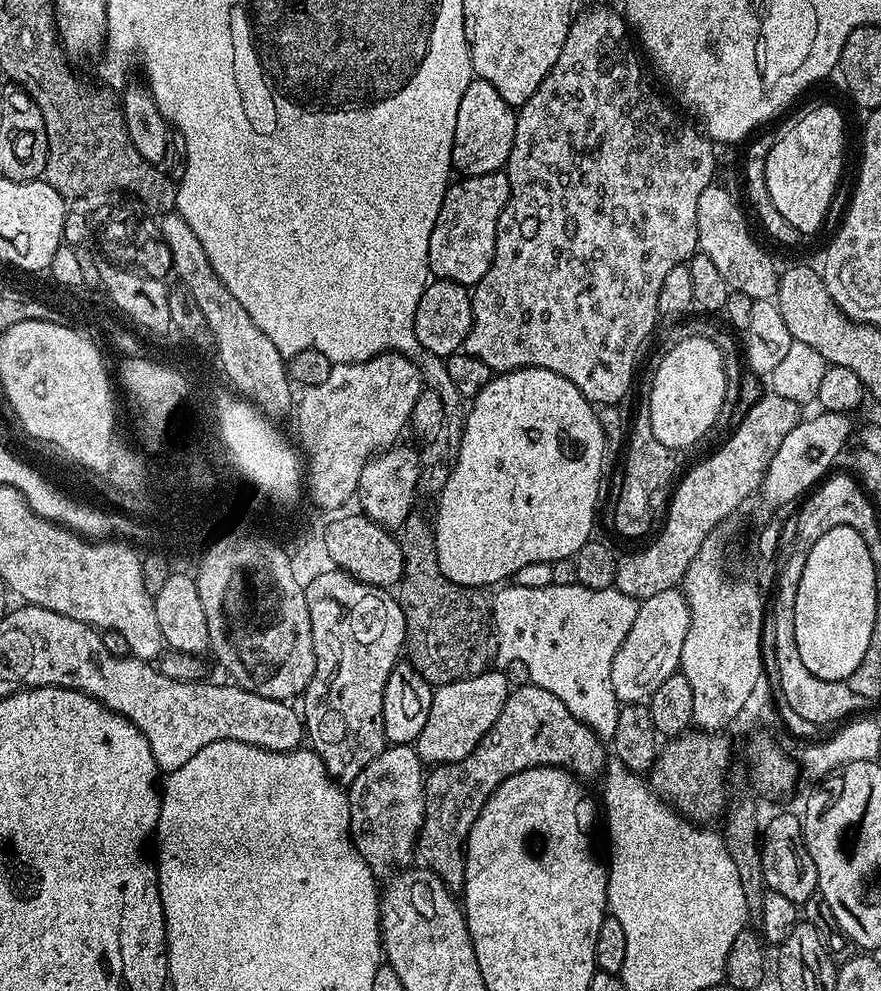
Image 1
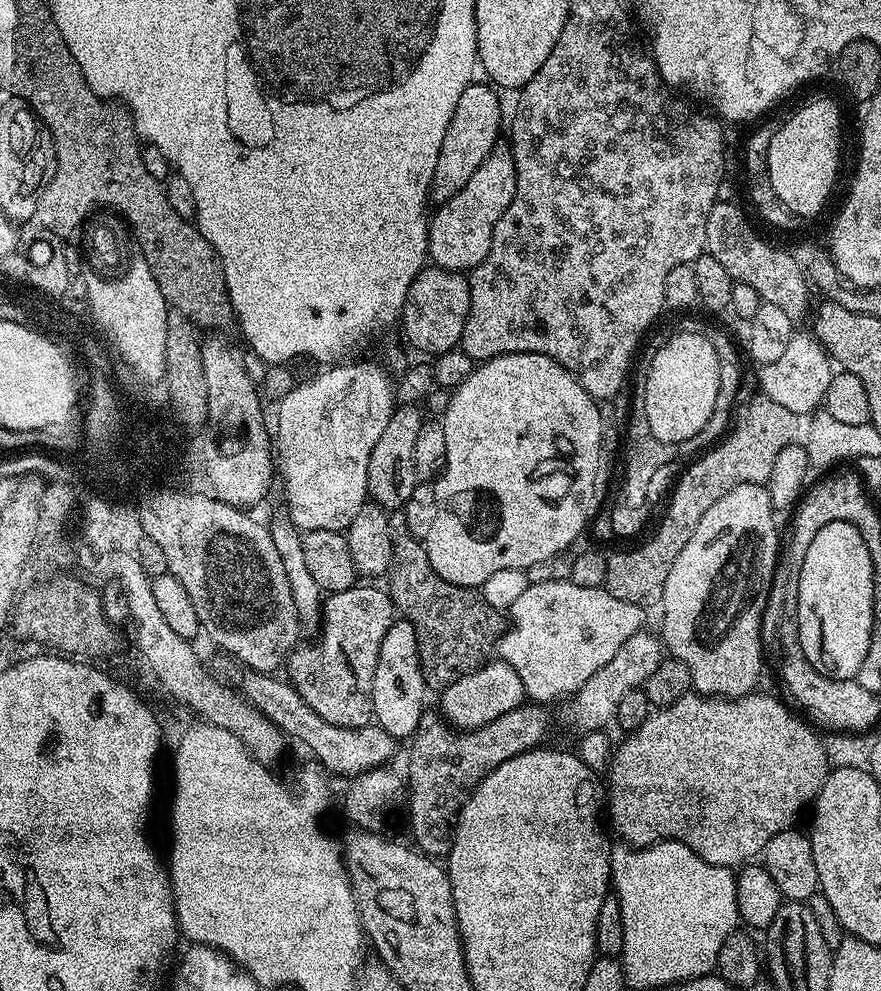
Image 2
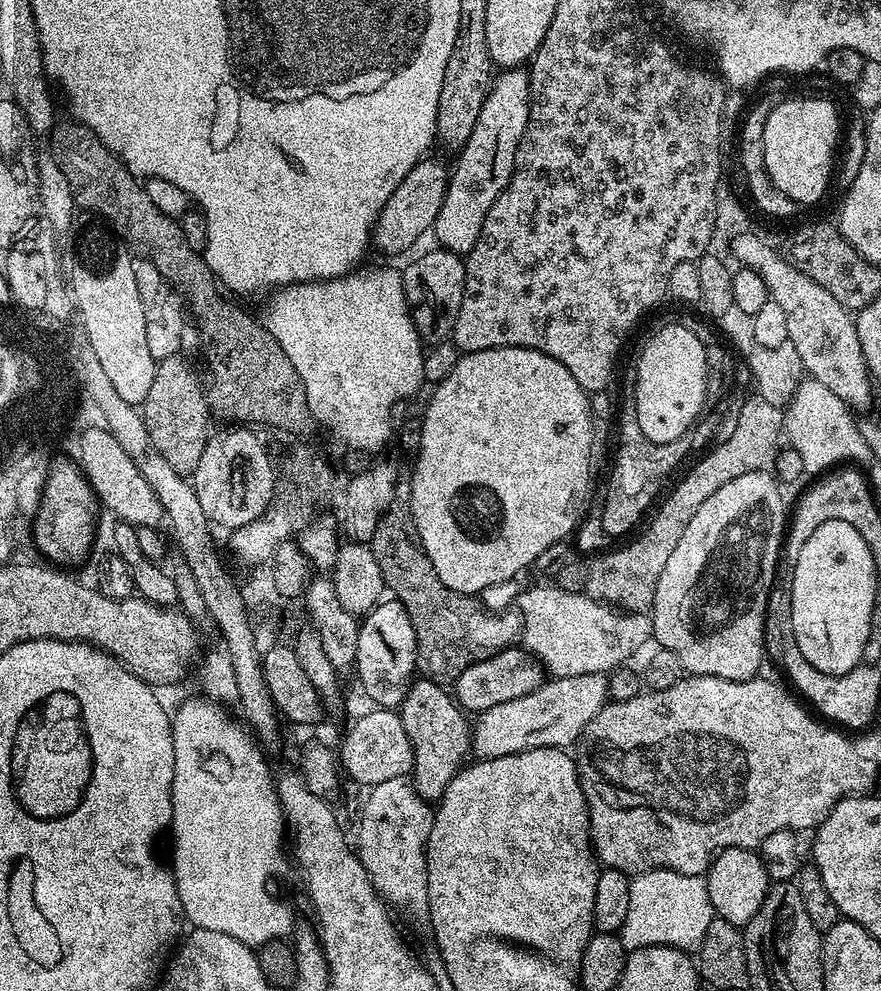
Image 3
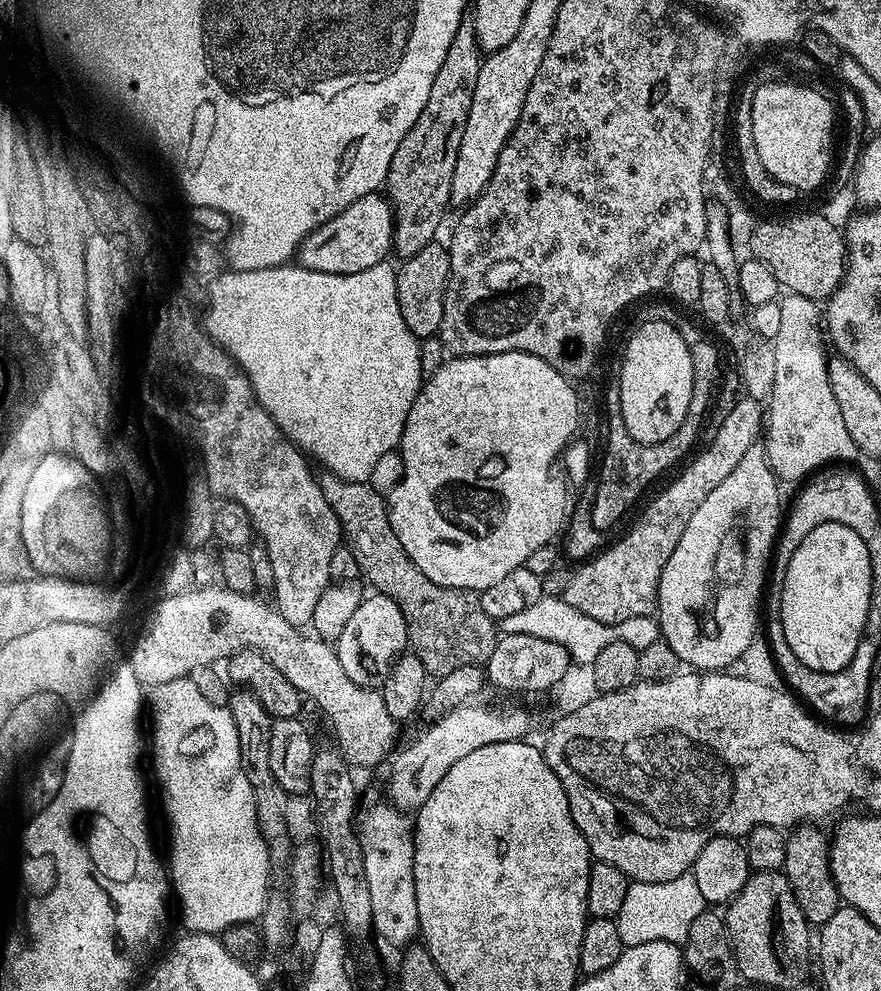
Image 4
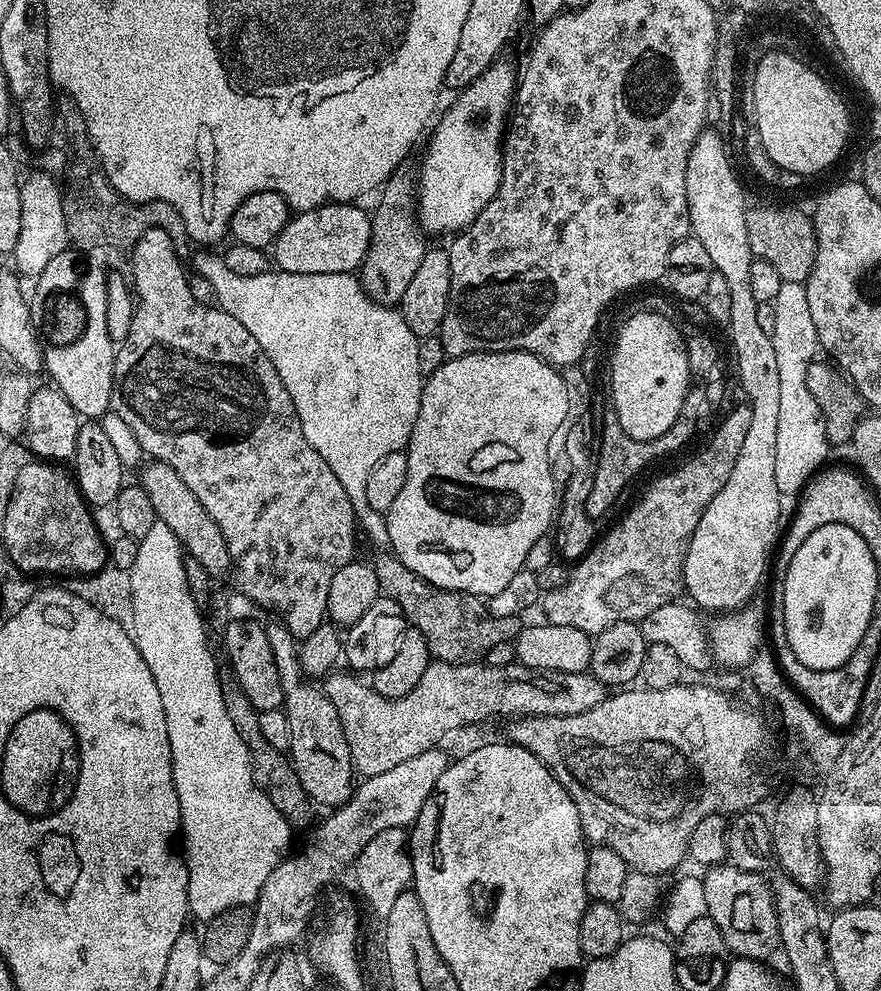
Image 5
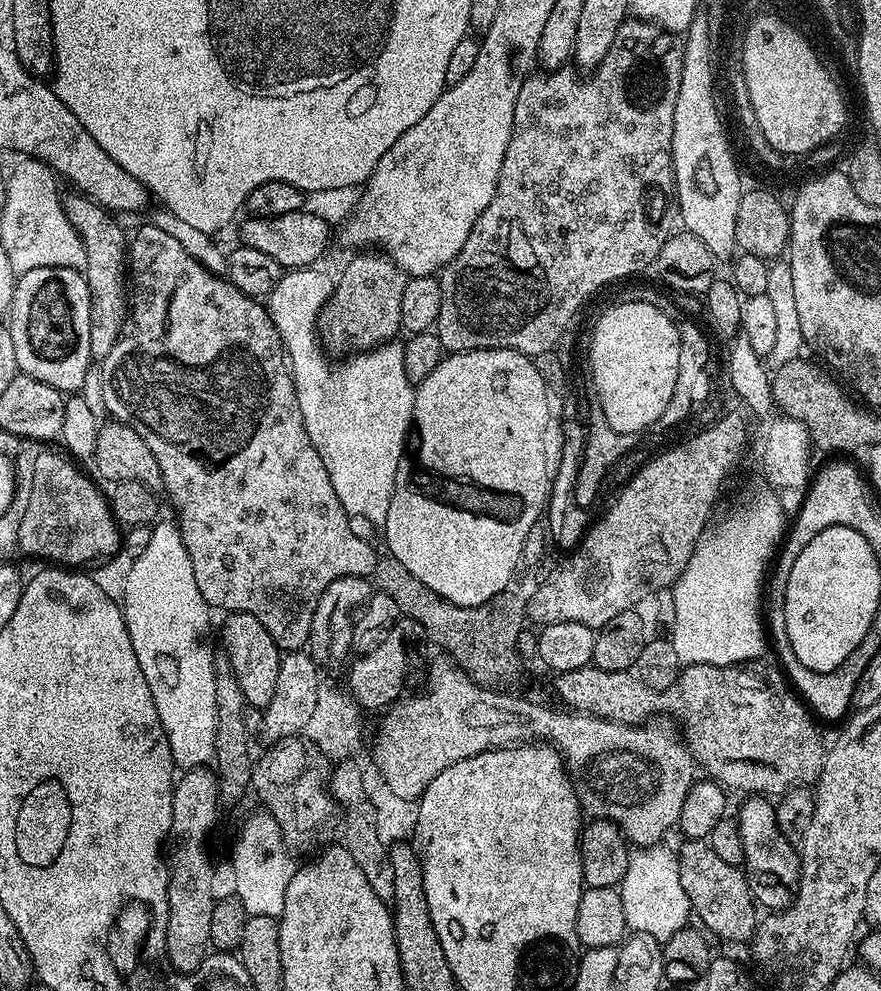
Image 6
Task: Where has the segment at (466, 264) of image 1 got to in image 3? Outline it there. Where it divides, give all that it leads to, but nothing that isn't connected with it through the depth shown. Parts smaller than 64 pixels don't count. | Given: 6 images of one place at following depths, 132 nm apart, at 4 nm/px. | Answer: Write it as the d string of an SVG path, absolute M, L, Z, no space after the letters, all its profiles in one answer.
M518 67L505 68L493 79L488 97L484 99L482 110L478 113L478 122L474 122L470 138L466 138L464 147L459 149L457 156L460 157L456 160L456 168L454 164L451 169L442 210L438 210L434 225L435 243L449 252L466 254L474 242L478 242L482 234L482 222L486 222L490 206L498 202L498 194L506 190L514 174L518 146L522 142L530 114L528 103L532 95L528 77L529 73L523 67Z

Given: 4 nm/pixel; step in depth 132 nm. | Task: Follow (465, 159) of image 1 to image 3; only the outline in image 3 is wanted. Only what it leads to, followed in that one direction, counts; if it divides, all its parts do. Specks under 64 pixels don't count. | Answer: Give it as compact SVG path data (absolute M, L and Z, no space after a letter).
M425 158L402 178L402 182L390 194L386 206L380 211L374 229L374 248L385 252L388 256L396 256L404 252L424 231L431 229L438 218L438 210L442 210L444 195L448 189L449 165L440 160Z

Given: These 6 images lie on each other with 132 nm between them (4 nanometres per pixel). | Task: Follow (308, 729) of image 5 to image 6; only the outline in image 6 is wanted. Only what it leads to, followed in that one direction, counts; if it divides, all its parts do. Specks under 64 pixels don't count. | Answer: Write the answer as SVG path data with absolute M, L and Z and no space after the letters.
M341 763L329 777L329 792L332 799L340 805L340 831L342 830L341 845L347 849L354 862L362 869L366 882L373 887L374 894L382 898L384 904L391 905L394 898L394 868L390 862L389 845L380 840L376 825L376 810L367 798L363 782L363 771L352 766L353 763Z

